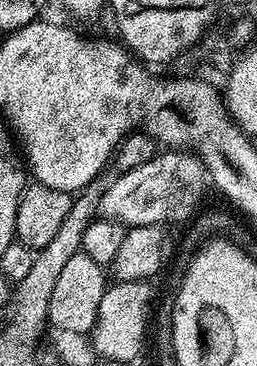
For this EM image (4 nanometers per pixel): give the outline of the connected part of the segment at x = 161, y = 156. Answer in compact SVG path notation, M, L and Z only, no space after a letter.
M161 150L151 157L147 162L143 162L143 166L135 166L135 170L127 170L126 172L114 175L114 180L111 179L105 185L105 193L103 198L99 198L99 206L97 207L97 216L103 220L114 220L125 225L126 228L134 228L135 226L151 226L152 224L168 225L168 220L185 220L188 221L202 207L201 199L205 196L205 187L210 187L211 181L209 174L205 170L205 163L202 162L199 155L194 154L189 150Z

